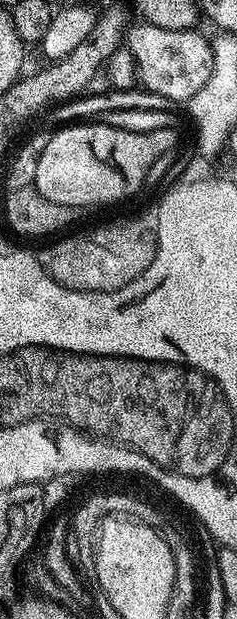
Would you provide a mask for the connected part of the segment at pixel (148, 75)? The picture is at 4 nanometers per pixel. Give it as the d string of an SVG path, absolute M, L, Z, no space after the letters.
M137 22L128 29L127 47L134 56L140 87L147 92L163 94L163 98L174 102L188 102L192 96L199 94L213 73L213 45L210 37L200 36L197 30L163 30L163 26Z

